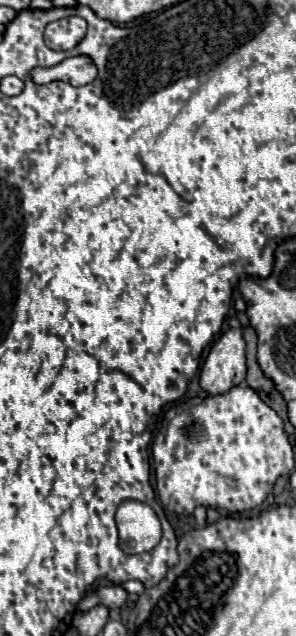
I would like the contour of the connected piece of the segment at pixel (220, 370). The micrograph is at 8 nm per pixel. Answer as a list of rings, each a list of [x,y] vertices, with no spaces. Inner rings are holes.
[[[242,330],[224,332],[212,346],[202,370],[200,386],[212,396],[226,394],[232,386],[238,386],[246,378],[246,342]]]

